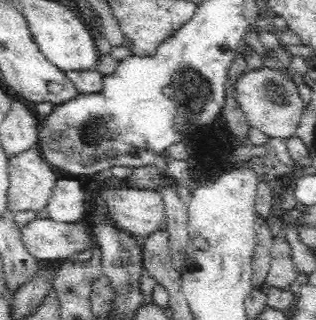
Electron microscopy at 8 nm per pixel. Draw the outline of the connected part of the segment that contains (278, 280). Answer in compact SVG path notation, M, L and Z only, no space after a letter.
M275 236L271 241L271 263L266 283L280 290L289 290L291 283L300 274L292 260L292 249L282 236Z

